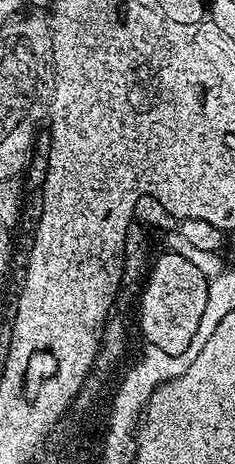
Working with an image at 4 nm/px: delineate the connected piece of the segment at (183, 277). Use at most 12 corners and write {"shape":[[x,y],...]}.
{"shape":[[164,254],[140,294],[143,341],[184,354],[208,278]]}

